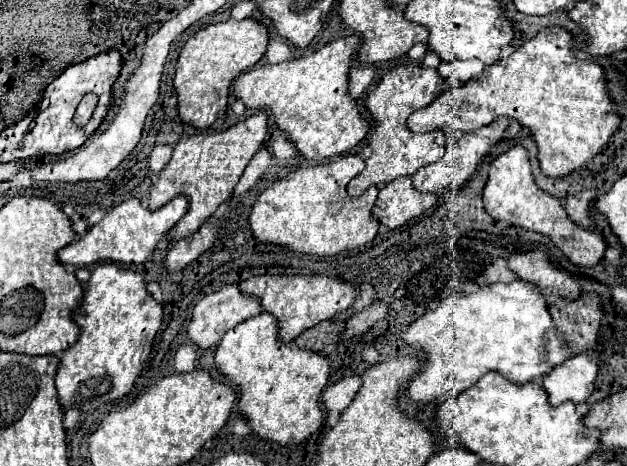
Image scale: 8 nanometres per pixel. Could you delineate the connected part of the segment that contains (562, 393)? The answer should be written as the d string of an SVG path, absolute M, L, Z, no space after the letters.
M598 340L598 348L590 354L574 356L554 366L554 370L544 376L542 388L548 390L548 400L552 406L560 406L564 400L580 404L592 394L598 376L598 358L602 354L600 344L602 340Z

